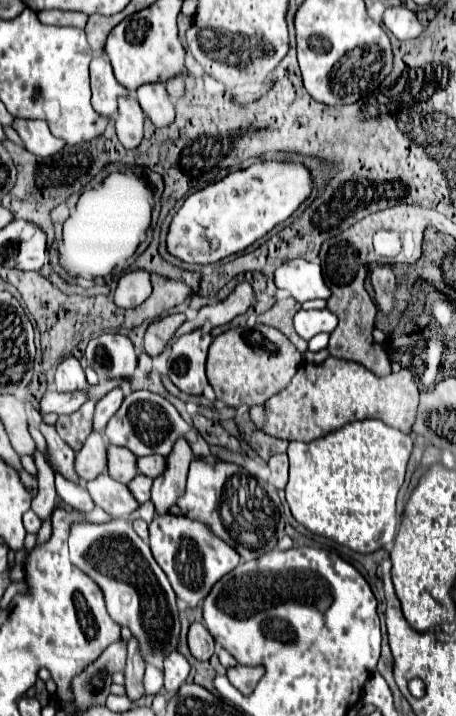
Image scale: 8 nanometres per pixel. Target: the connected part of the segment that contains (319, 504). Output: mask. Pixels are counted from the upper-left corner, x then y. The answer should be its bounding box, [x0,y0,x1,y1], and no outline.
[286,420,412,554]

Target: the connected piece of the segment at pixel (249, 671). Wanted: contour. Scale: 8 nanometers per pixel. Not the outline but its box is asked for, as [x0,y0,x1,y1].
[226,664,264,696]

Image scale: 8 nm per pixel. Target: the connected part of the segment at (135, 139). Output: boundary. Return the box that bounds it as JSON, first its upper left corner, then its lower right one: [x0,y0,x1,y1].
[116,96,144,150]

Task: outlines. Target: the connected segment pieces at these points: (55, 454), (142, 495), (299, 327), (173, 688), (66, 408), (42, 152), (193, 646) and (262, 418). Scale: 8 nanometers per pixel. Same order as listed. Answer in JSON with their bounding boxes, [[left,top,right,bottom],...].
[[38,424,80,484],[128,474,152,504],[294,310,338,340],[164,652,190,694],[40,390,88,414],[14,120,64,156],[188,622,214,660],[250,404,266,430]]

